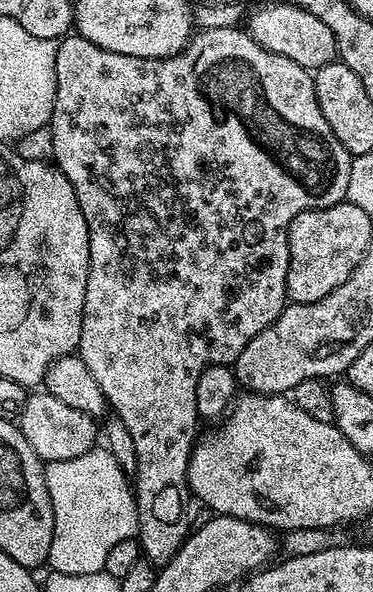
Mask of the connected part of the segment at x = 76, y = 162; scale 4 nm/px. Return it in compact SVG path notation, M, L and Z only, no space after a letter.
M241 27L203 28L195 31L185 50L163 60L132 58L128 54L112 54L77 34L67 34L61 37L58 40L58 49L56 50L56 98L54 99L54 109L50 115L48 127L52 134L52 146L54 147L53 163L64 174L64 178L68 178L68 182L72 182L76 202L80 202L80 210L84 214L84 222L88 226L90 269L88 270L88 286L84 290L84 314L80 322L80 342L78 343L76 355L82 359L84 366L88 366L88 370L92 370L92 378L96 378L96 382L100 385L100 390L104 394L107 405L112 409L113 415L118 416L127 426L128 433L132 434L132 439L136 444L136 466L138 467L132 487L134 499L138 502L140 552L151 564L161 566L168 563L179 552L188 535L188 527L186 528L186 499L191 499L192 493L190 483L186 480L186 471L190 465L190 452L194 449L195 443L200 436L200 431L198 432L200 417L196 410L196 382L202 371L209 368L211 364L233 365L234 360L240 358L244 346L248 346L248 342L252 342L252 338L256 338L256 334L260 334L260 330L264 330L276 322L276 318L288 303L286 279L288 278L288 262L290 261L290 223L296 218L296 214L300 214L304 210L327 208L333 204L341 204L346 200L352 157L348 150L344 150L344 146L338 141L336 134L332 134L332 126L328 126L324 114L320 114L320 102L316 102L316 90L314 89L314 77L311 69L292 62L292 58L284 58L280 54L272 54L272 50L264 50L264 46L257 44L250 37L249 31L243 30Z

